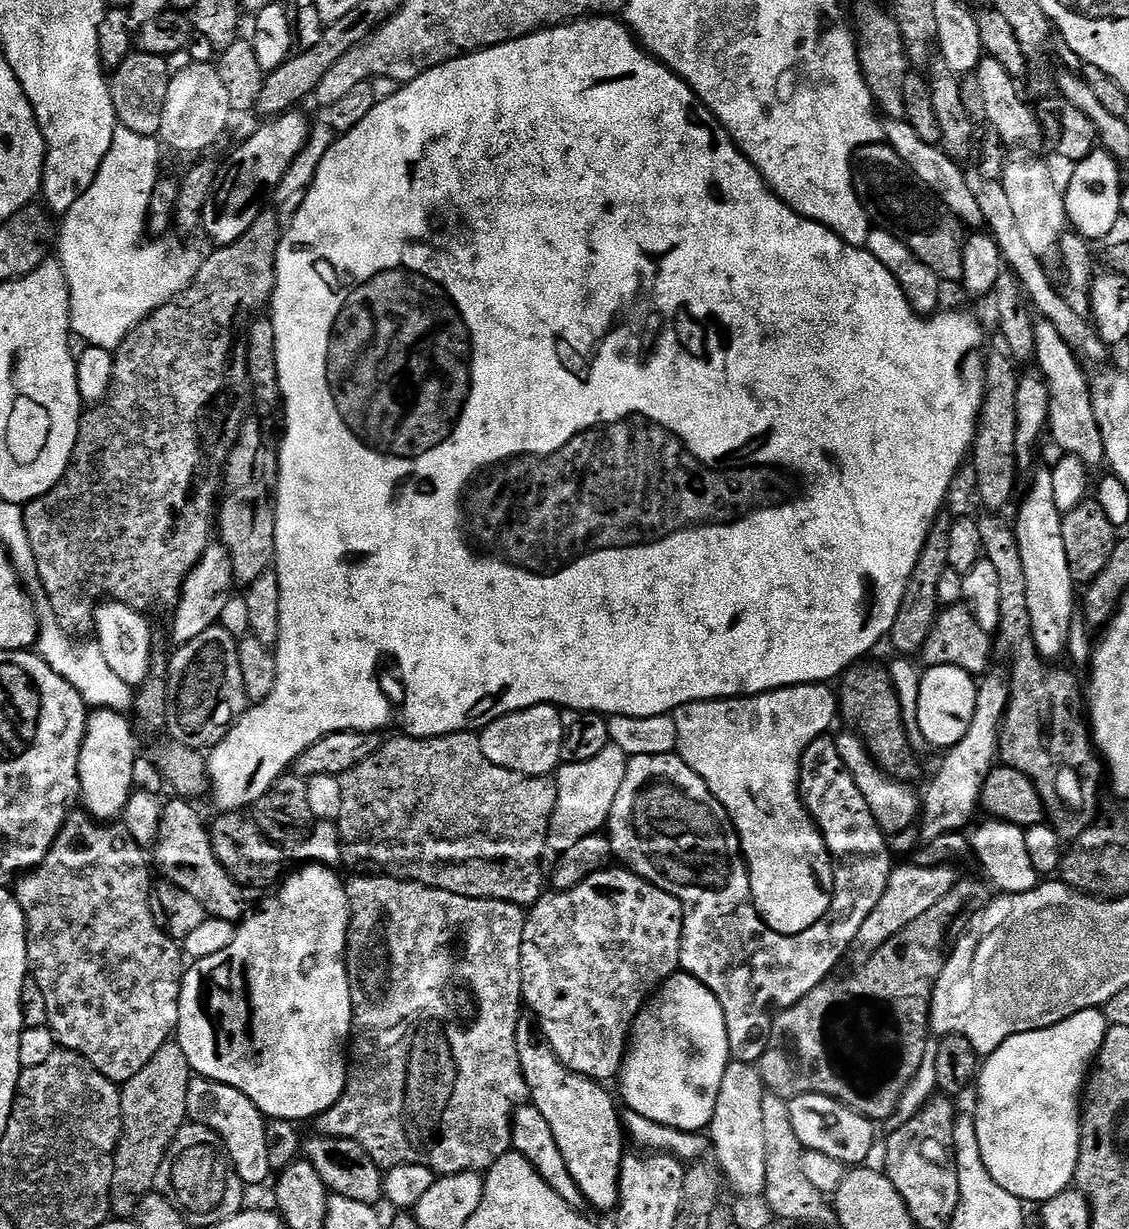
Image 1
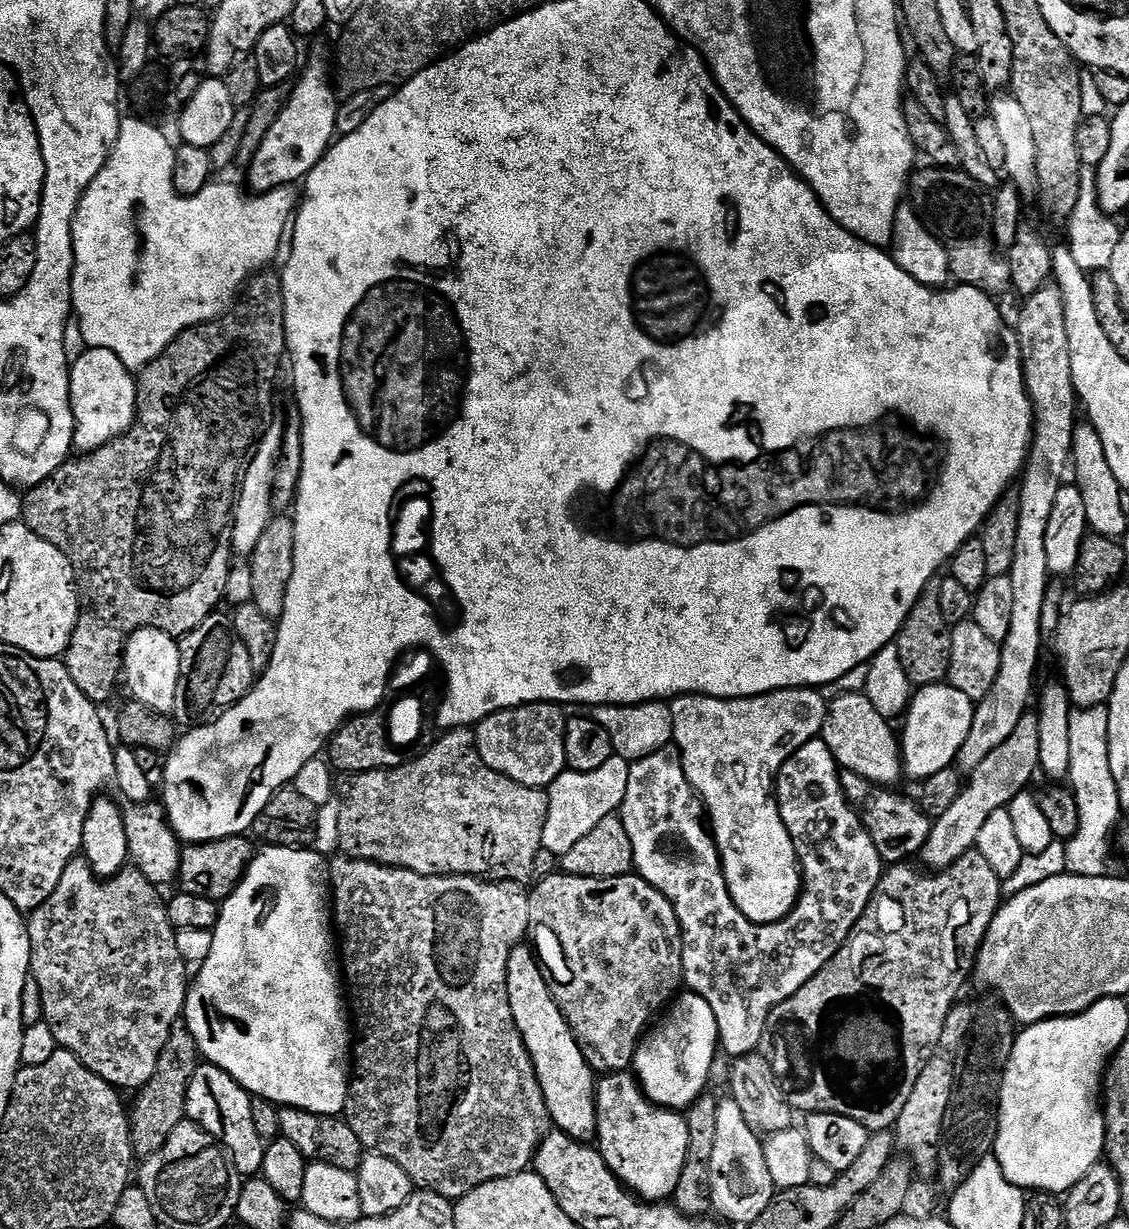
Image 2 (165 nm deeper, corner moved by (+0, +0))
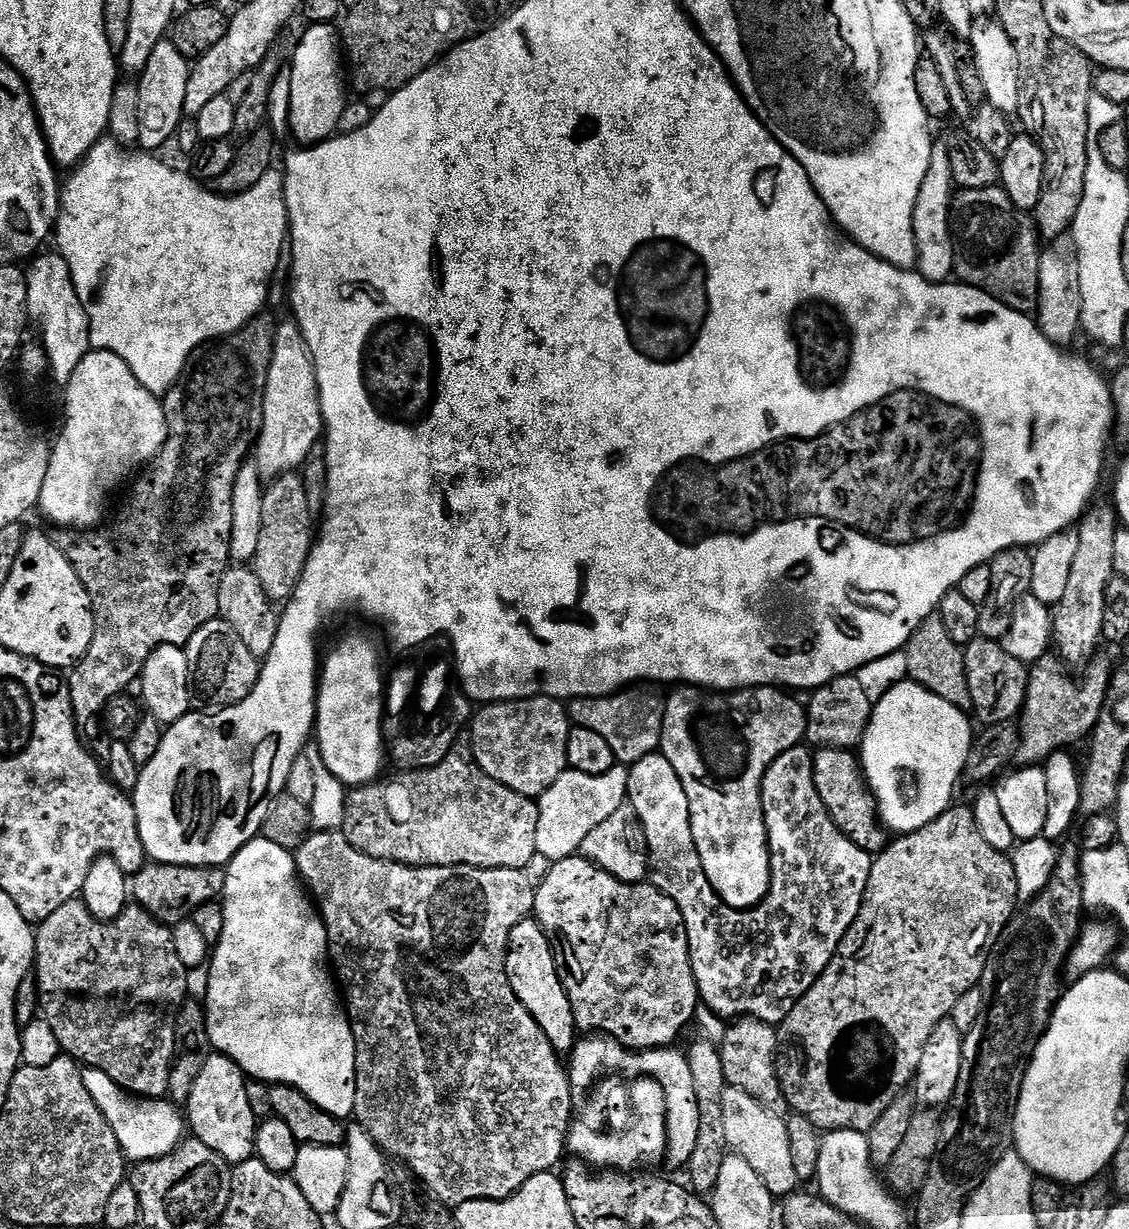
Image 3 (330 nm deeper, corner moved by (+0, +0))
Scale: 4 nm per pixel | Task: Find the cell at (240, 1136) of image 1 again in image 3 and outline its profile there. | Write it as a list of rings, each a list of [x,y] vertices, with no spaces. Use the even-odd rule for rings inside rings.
[[[213,1054],[205,1060],[202,1074],[194,1081],[194,1090],[186,1105],[186,1124],[195,1139],[206,1142],[230,1166],[253,1159],[256,1151],[258,1118],[246,1099],[246,1077],[228,1056]]]

